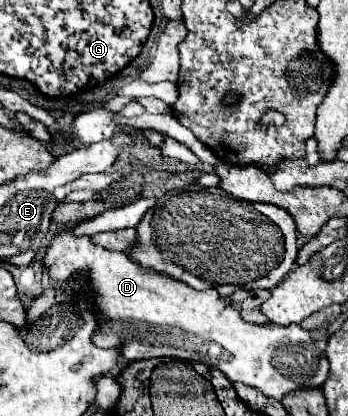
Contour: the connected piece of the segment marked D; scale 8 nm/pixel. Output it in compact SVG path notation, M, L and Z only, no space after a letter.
M61 232L51 248L47 250L43 264L51 272L51 280L61 286L71 280L77 272L89 270L89 282L95 290L97 304L97 320L99 330L95 336L95 344L99 348L111 348L123 344L121 358L125 362L137 362L145 358L179 358L189 362L201 362L209 368L221 370L231 382L243 382L265 396L281 400L287 392L297 388L317 388L323 386L329 374L329 362L325 358L327 330L325 332L305 332L299 324L293 326L277 326L277 324L249 324L241 320L237 308L229 306L229 298L221 298L215 288L197 292L183 282L157 274L153 270L141 268L129 260L125 252L105 250L89 242L89 236L75 238L73 232Z

